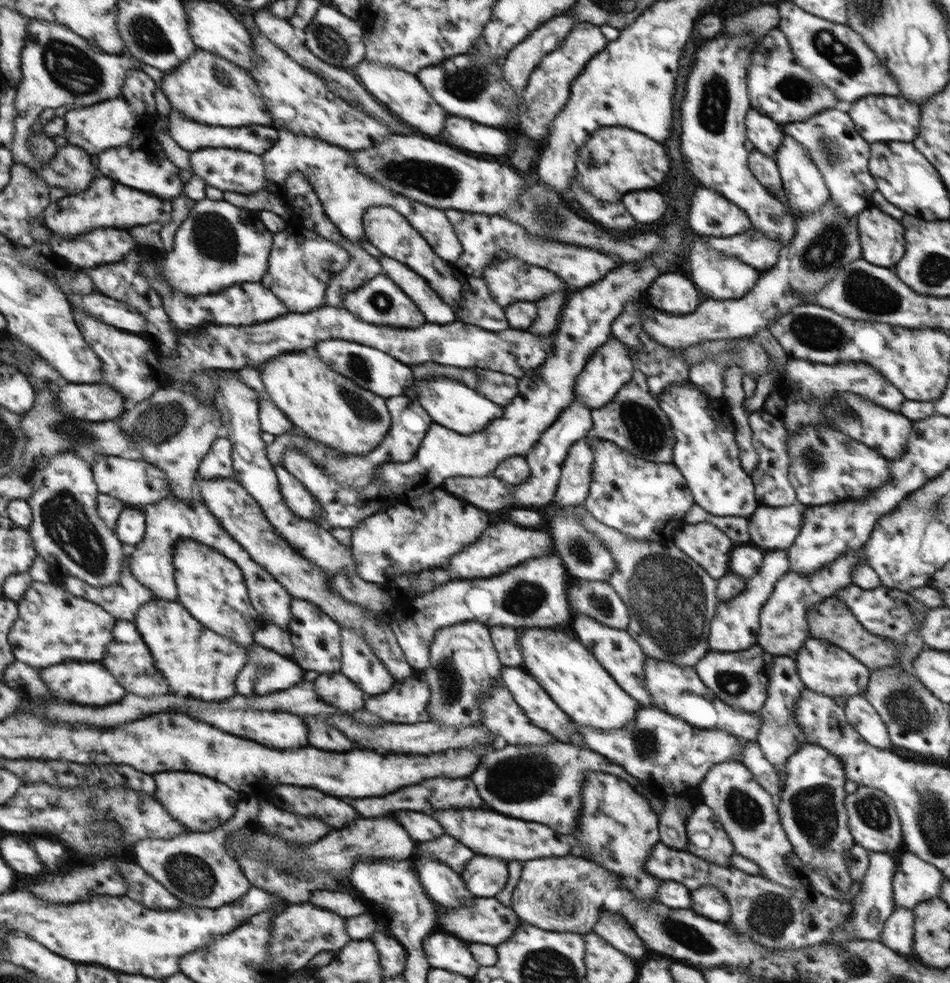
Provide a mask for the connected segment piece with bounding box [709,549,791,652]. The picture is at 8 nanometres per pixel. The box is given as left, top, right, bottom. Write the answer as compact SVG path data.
M785 549L764 550L763 566L755 576L746 580L745 587L731 600L719 601L716 614L712 617L709 645L712 651L738 652L754 647L757 644L756 636L760 630L760 614L771 598L776 584L790 572L789 554Z

